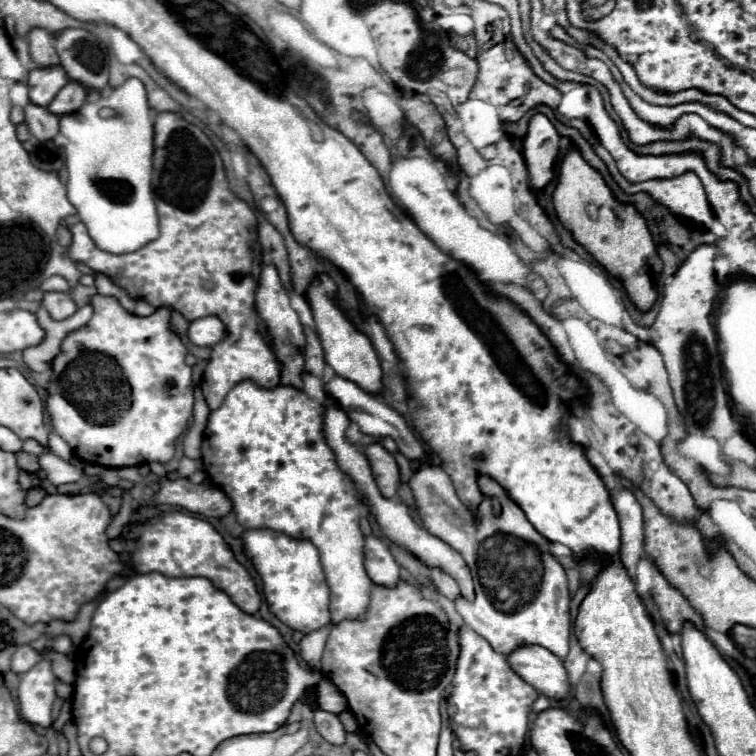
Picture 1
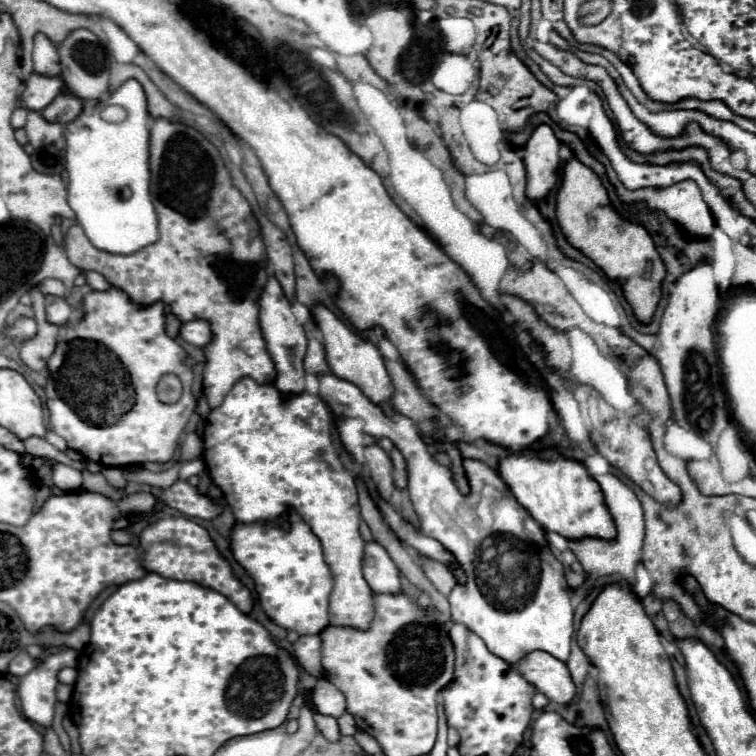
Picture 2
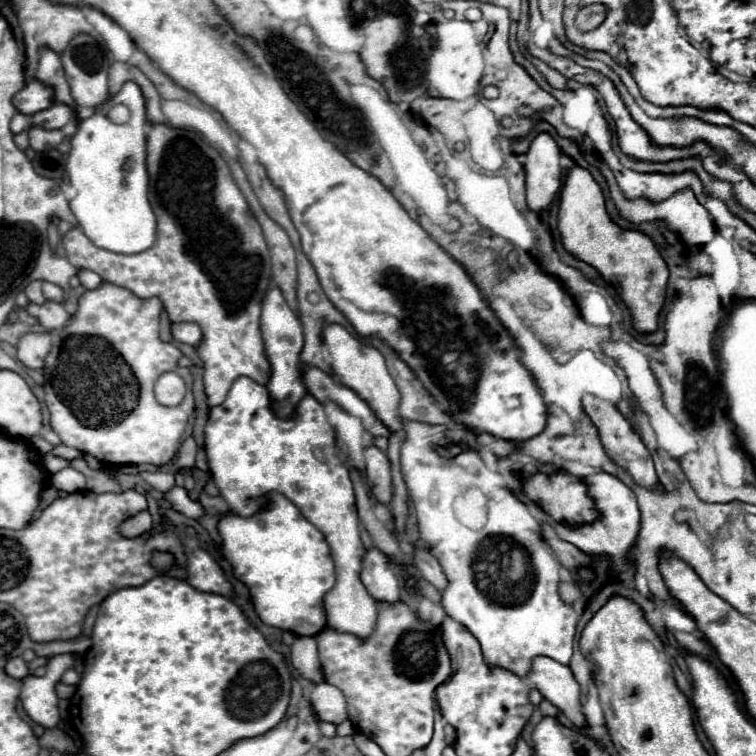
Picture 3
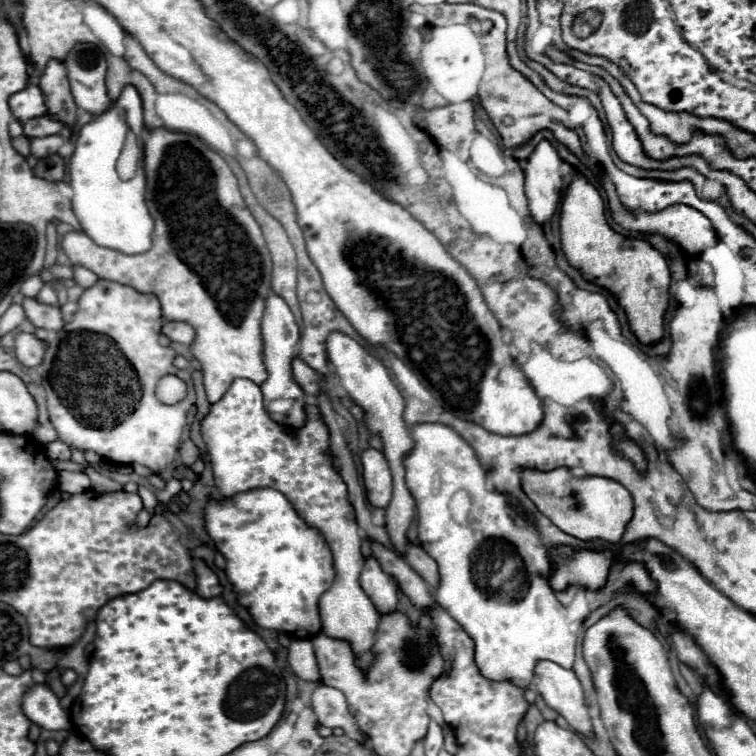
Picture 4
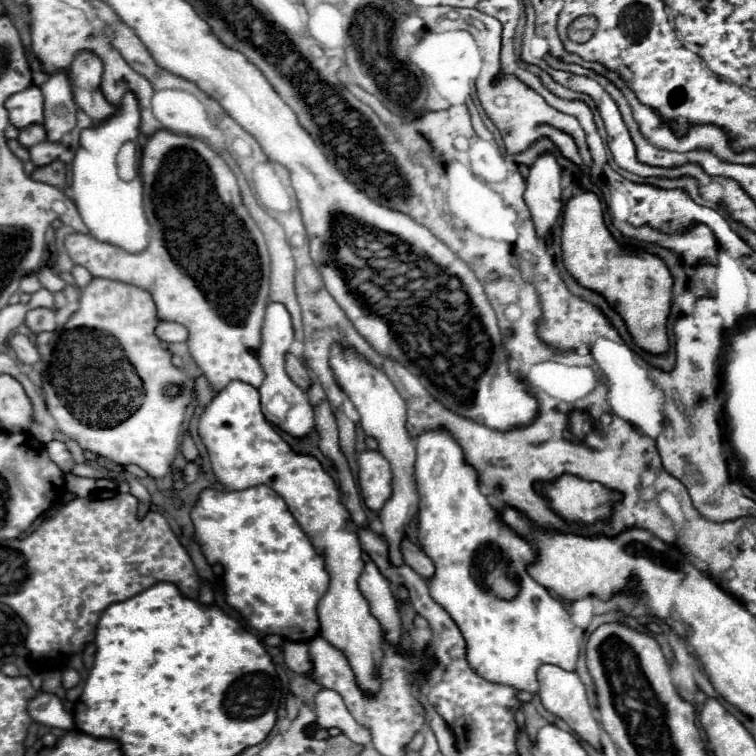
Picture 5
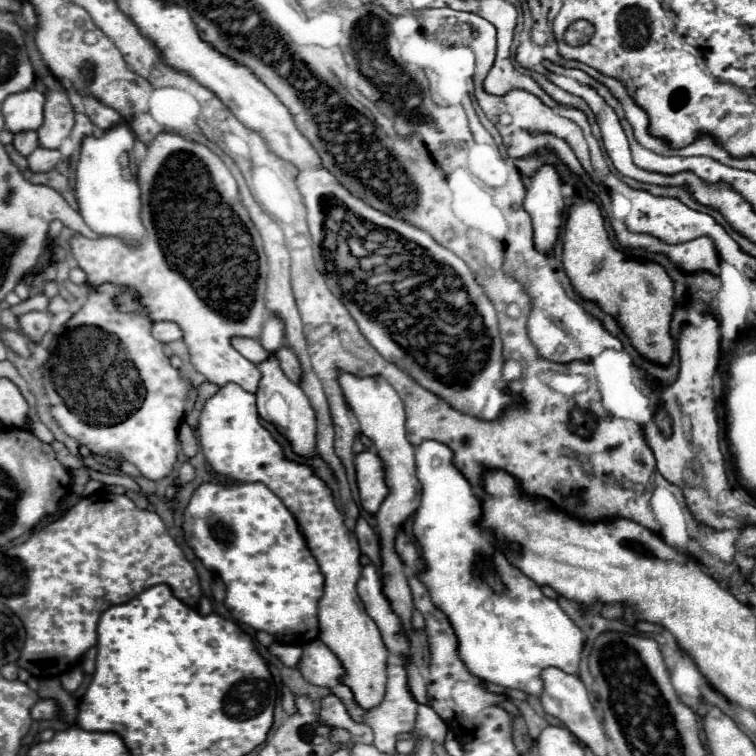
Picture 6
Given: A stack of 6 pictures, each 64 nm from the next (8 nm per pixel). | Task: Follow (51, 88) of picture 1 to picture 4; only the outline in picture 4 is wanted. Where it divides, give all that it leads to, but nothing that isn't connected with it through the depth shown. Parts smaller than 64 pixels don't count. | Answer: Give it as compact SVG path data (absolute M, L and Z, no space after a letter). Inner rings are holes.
M30 84L24 90L10 96L10 108L12 108L16 120L20 120L20 122L42 116L46 112L46 102L44 102L44 94L42 94L40 86Z

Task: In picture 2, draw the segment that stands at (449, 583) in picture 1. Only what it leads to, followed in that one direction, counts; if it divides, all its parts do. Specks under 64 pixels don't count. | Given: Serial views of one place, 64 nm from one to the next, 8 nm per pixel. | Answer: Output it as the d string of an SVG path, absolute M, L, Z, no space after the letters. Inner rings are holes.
M426 558L426 560L422 560L422 564L424 564L424 572L426 572L428 580L436 586L436 590L440 590L444 596L448 596L454 590L454 586L456 586L454 574L444 564L440 564L436 560L430 562Z

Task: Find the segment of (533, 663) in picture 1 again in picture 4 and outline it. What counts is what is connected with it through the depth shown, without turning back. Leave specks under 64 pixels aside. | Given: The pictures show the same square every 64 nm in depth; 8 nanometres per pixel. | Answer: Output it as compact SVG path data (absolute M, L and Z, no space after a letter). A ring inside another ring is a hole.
M540 660L534 668L532 684L536 686L544 702L560 716L564 716L576 732L584 736L594 736L582 686L574 670L562 668L550 660Z

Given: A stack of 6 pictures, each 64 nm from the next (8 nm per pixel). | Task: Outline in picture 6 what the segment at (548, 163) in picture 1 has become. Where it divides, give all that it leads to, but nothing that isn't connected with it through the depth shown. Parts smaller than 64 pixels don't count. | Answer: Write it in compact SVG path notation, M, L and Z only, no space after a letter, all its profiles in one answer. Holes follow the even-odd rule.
M552 164L540 166L530 176L524 208L532 218L534 244L540 252L550 252L554 248L560 226L564 224L564 198L560 184L558 170Z

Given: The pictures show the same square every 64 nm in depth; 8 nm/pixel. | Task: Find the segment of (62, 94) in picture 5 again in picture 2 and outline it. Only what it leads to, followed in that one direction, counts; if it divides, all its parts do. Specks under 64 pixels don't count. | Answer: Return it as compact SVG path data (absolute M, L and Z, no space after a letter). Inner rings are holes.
M44 34L34 36L34 70L44 76L60 74L60 60L56 46Z

